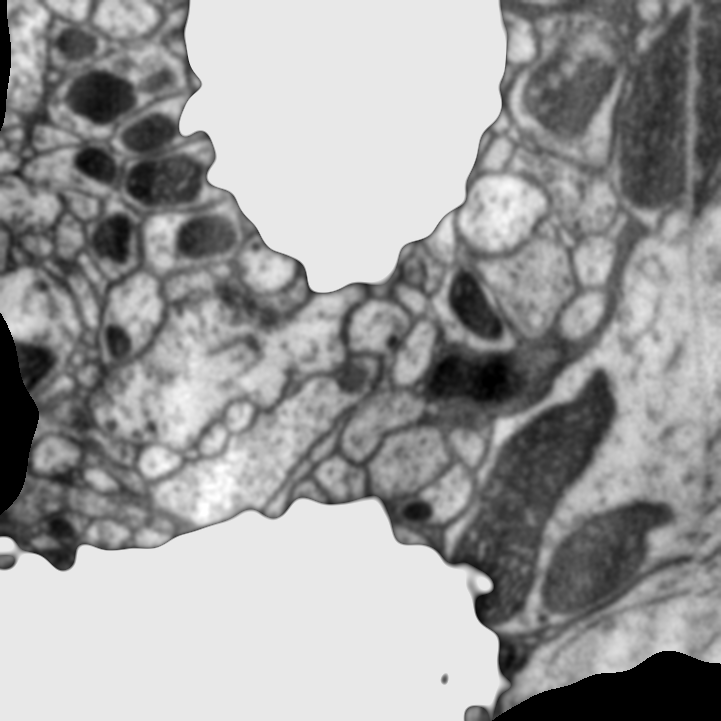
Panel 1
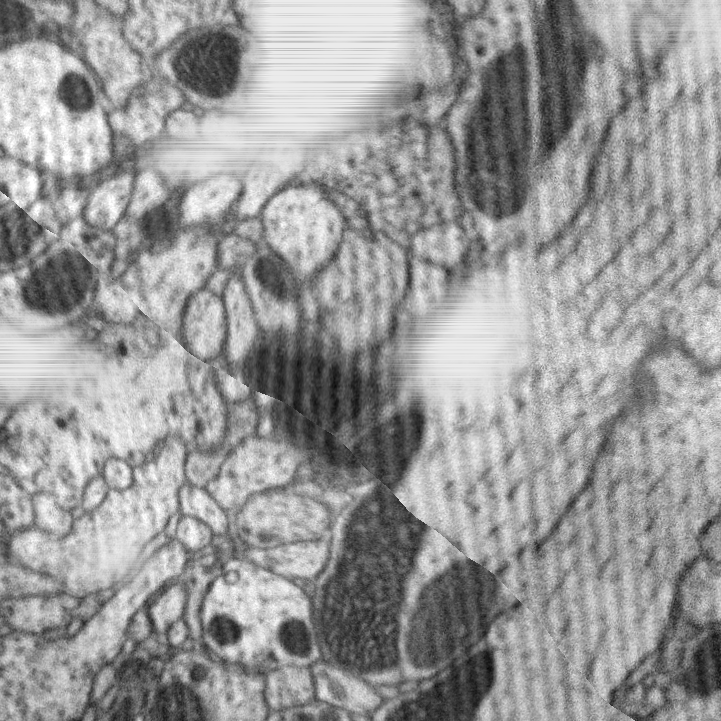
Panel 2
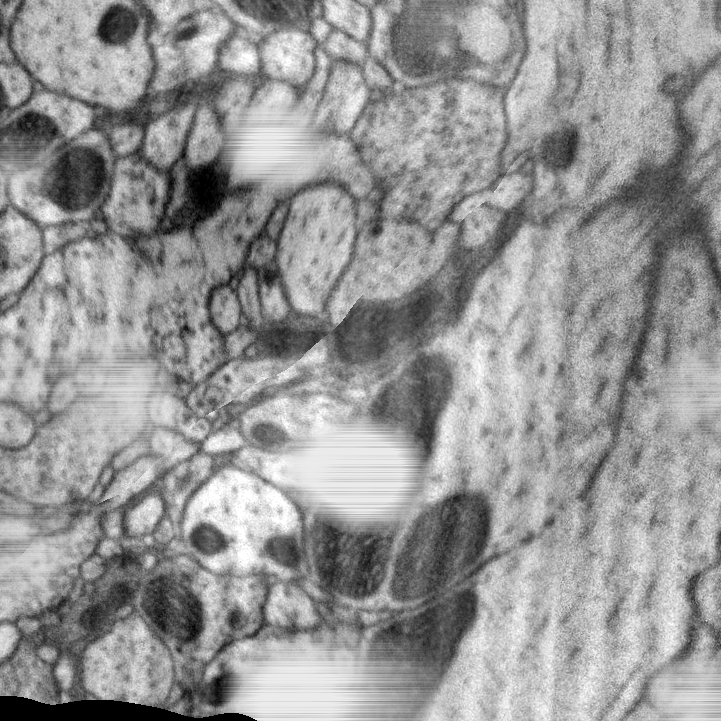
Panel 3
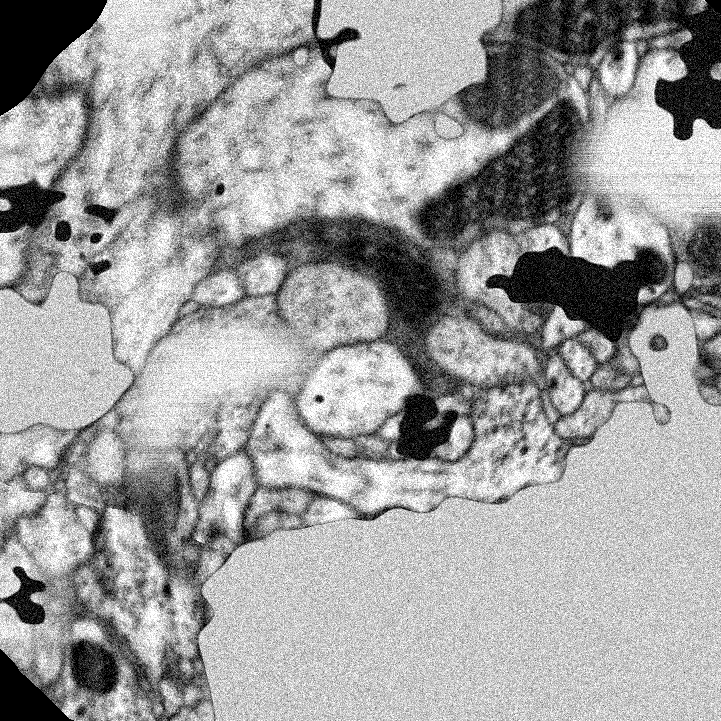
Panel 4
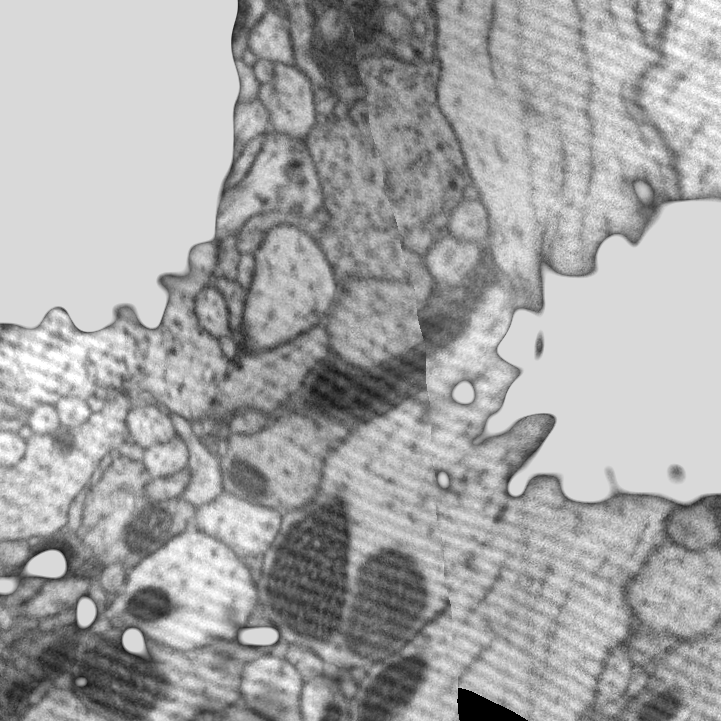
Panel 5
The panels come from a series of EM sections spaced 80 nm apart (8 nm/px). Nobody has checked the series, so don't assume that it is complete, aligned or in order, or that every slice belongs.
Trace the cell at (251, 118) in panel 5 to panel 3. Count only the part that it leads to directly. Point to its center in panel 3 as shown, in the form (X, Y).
(270, 103)

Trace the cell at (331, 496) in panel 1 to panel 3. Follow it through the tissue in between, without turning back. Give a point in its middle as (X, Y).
(165, 410)

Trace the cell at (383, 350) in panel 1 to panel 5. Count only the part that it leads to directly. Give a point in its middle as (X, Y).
(212, 314)

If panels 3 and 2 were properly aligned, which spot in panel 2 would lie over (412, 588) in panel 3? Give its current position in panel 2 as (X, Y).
(420, 666)

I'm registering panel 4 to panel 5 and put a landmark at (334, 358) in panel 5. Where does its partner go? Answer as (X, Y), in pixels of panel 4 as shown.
(394, 302)

